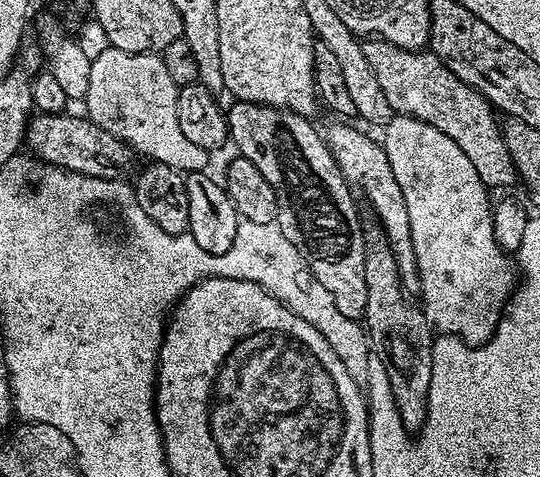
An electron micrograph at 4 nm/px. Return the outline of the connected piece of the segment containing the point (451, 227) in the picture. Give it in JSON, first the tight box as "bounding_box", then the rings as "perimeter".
{"bounding_box":[384,113,516,348],"perimeter":[[[398,113],[385,124],[384,131],[386,156],[392,165],[392,171],[396,173],[396,181],[400,181],[404,203],[408,205],[414,261],[418,264],[416,279],[417,282],[422,282],[422,303],[426,306],[425,322],[430,322],[436,330],[443,331],[446,335],[463,339],[470,343],[471,348],[481,347],[494,336],[504,308],[511,302],[516,290],[515,264],[506,260],[509,259],[507,252],[494,240],[492,199],[486,196],[488,188],[476,173],[464,149],[460,149],[460,145],[456,145],[452,137],[440,133],[440,129],[422,123],[411,115]]]}

